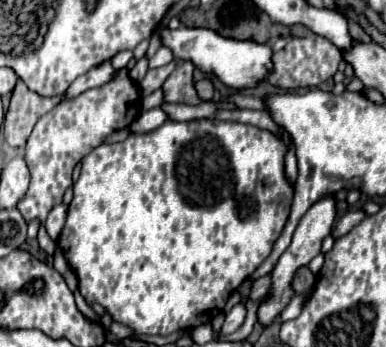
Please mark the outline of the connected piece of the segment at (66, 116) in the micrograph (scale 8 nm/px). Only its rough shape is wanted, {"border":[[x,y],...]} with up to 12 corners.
{"border":[[128,69],[64,99],[26,143],[32,173],[16,205],[40,221],[62,203],[76,163],[140,113]]}

